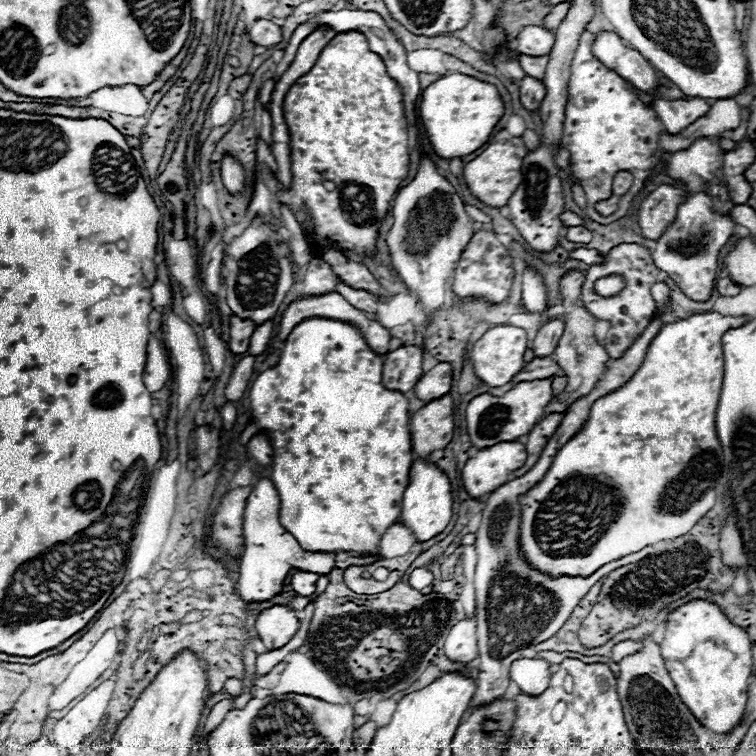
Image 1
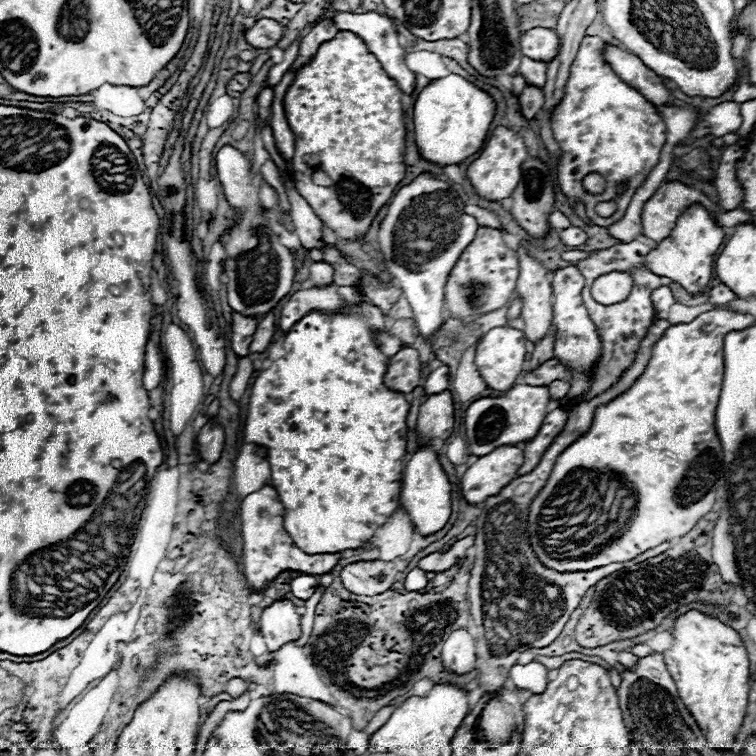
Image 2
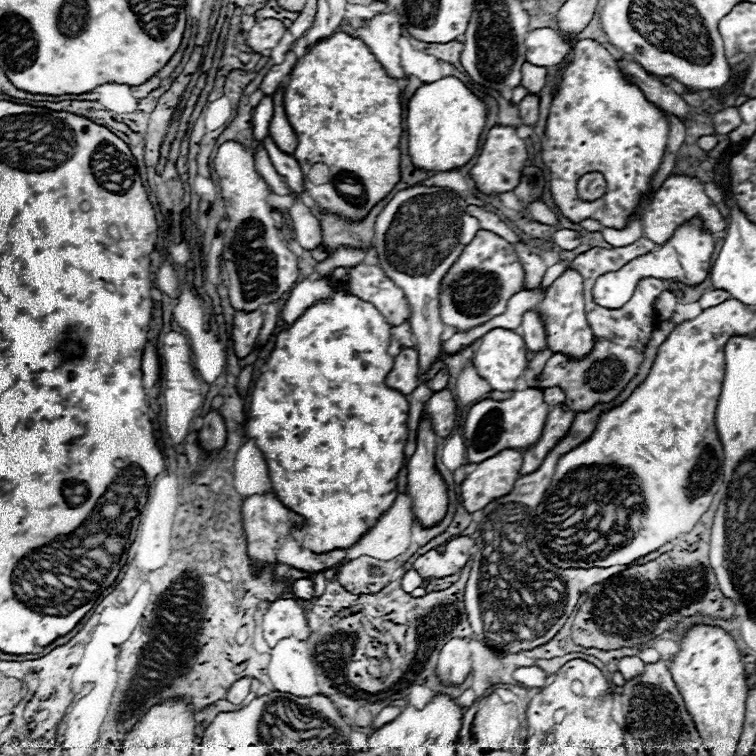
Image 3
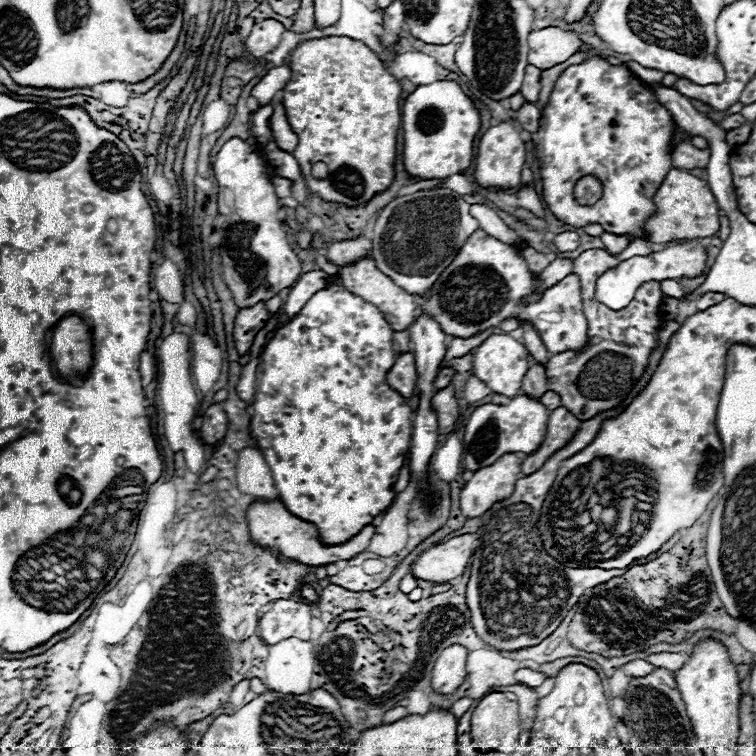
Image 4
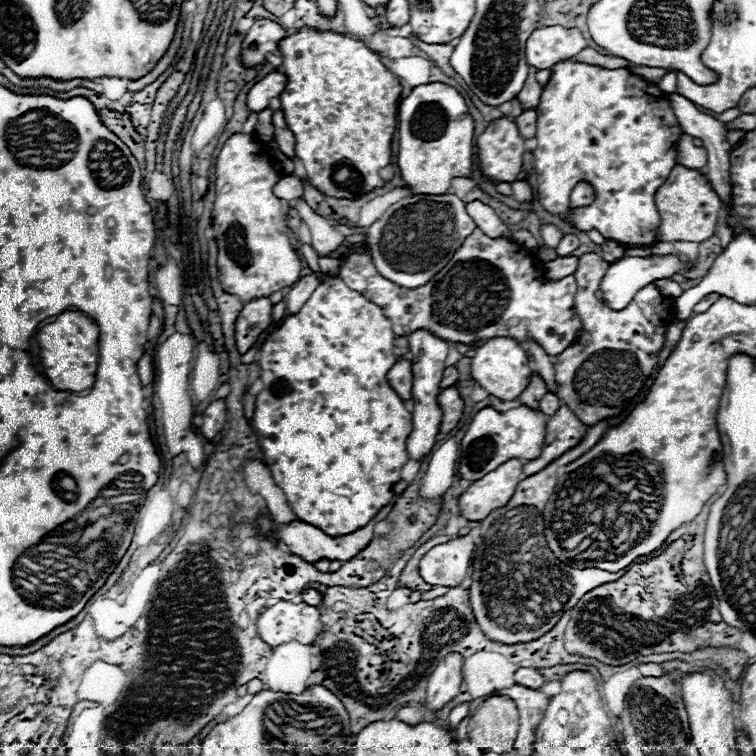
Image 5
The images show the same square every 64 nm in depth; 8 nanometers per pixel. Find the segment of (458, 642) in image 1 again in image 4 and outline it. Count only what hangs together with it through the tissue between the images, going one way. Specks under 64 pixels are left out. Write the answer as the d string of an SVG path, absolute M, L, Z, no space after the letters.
M454 644L446 648L432 670L432 690L436 694L454 694L466 678L466 648Z

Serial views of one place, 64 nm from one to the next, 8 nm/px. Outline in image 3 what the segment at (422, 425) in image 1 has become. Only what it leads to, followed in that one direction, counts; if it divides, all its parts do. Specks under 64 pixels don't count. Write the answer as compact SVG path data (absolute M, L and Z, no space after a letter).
M448 388L440 390L440 392L434 392L430 396L430 400L424 404L424 412L432 418L432 426L434 426L434 432L440 436L440 438L446 438L452 428L454 428L454 420L456 420L456 402L454 402L454 396Z

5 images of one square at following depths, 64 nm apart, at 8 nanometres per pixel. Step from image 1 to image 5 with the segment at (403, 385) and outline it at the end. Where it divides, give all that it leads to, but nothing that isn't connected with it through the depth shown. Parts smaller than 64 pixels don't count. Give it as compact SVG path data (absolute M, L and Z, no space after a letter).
M400 358L388 372L388 382L404 402L410 400L412 398L412 362Z

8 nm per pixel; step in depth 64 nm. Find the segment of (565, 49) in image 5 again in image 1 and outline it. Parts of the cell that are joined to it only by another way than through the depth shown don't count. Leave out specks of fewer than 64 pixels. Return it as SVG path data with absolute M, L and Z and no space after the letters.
M526 26L518 38L516 50L526 56L546 56L552 52L552 46L556 42L554 32L542 28L542 26Z

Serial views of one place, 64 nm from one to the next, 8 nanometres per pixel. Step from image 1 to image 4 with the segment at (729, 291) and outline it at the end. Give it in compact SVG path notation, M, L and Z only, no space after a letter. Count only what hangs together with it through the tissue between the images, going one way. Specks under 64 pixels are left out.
M708 292L708 294L704 294L704 296L700 296L700 298L696 300L696 308L698 308L698 310L710 308L710 306L714 306L714 304L722 302L724 298L726 298L724 294L718 294L718 292Z

